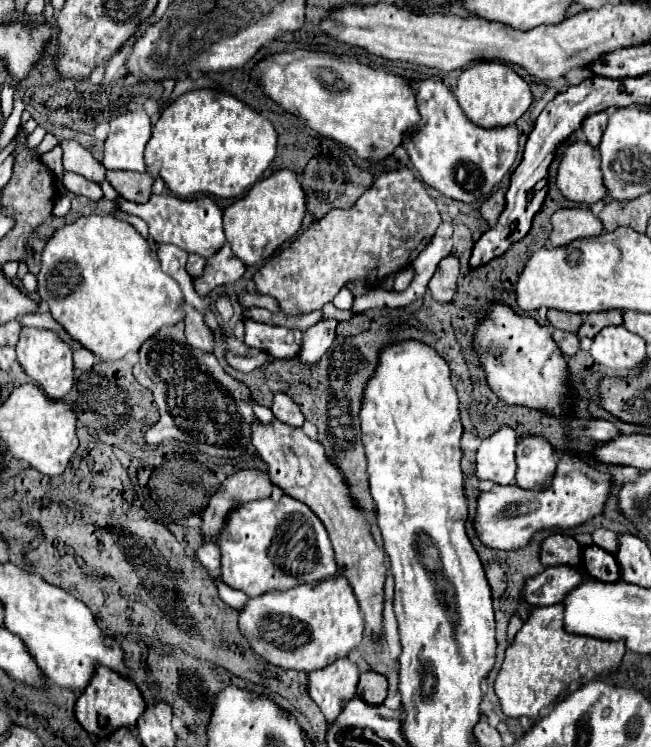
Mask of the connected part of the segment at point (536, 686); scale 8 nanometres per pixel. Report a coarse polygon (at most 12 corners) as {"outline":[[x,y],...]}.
{"outline":[[562,604],[532,608],[494,690],[536,718],[588,666],[618,668],[624,640],[566,632]]}

